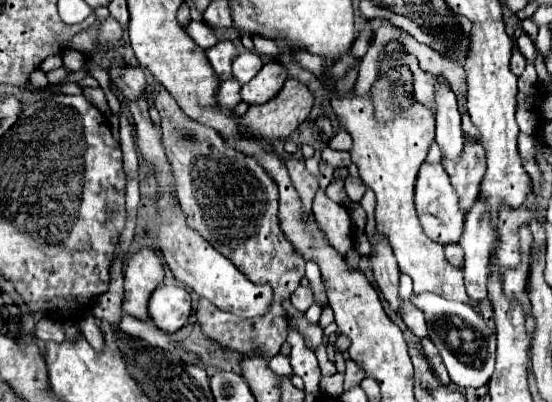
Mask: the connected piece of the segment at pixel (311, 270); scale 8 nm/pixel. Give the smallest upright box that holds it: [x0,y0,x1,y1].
[305,261,328,305]

